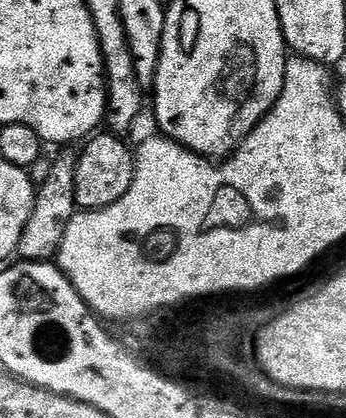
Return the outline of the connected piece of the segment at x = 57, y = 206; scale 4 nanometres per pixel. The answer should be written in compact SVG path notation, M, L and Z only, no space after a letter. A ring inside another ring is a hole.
M71 153L61 154L53 162L53 167L39 182L33 195L31 216L27 220L27 228L23 228L23 236L19 236L16 257L26 262L48 262L56 259L61 251L63 236L67 236L67 224L71 224L79 207L75 200L75 168L76 157Z

